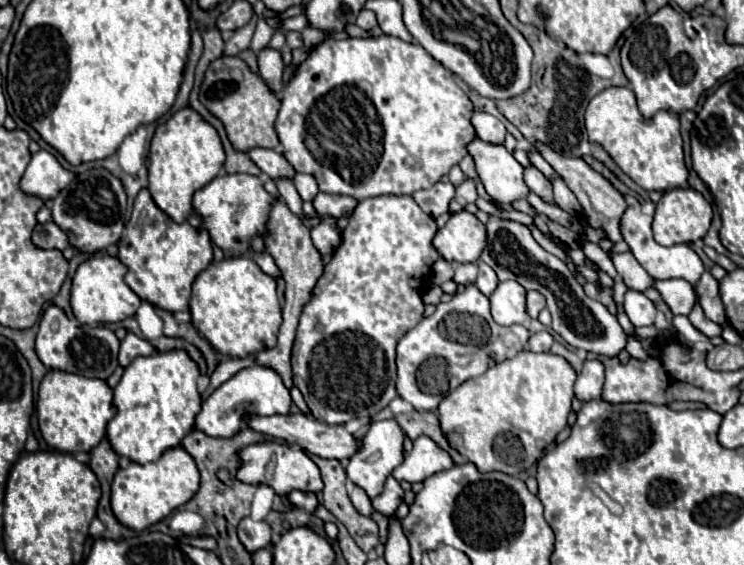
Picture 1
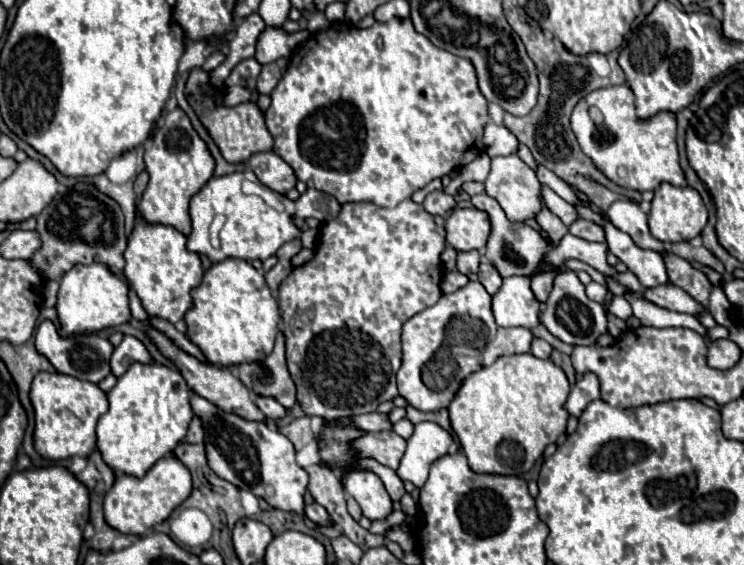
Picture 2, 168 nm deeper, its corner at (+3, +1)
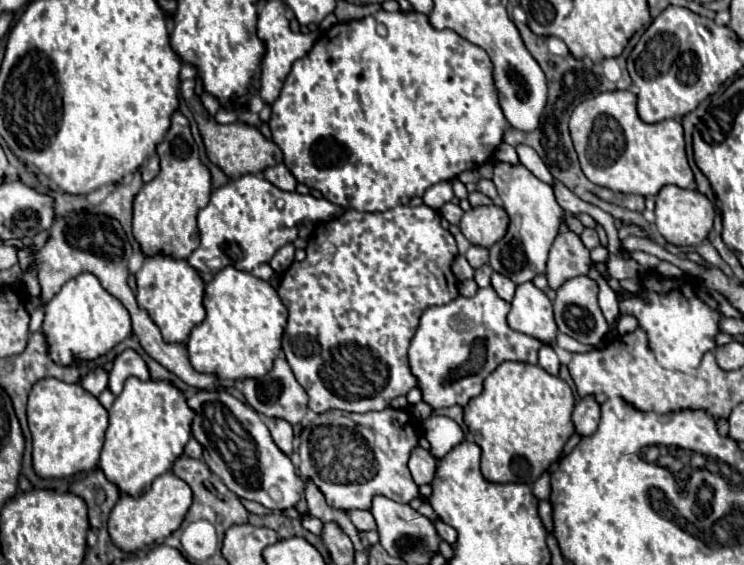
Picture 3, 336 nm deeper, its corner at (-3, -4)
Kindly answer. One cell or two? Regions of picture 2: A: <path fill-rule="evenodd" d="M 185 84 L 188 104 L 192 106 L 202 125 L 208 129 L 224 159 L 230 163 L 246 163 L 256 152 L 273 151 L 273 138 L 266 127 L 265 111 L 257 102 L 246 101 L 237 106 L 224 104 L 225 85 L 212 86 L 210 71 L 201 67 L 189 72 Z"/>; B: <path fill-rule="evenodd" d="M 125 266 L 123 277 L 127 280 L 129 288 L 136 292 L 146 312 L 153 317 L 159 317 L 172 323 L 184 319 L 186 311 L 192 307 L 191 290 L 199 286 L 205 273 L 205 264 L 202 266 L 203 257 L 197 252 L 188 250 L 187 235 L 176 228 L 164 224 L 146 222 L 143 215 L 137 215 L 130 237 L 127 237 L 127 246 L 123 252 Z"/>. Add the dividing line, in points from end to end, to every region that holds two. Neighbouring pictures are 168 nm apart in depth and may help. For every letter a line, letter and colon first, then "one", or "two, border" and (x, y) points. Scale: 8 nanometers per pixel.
A: one
B: one

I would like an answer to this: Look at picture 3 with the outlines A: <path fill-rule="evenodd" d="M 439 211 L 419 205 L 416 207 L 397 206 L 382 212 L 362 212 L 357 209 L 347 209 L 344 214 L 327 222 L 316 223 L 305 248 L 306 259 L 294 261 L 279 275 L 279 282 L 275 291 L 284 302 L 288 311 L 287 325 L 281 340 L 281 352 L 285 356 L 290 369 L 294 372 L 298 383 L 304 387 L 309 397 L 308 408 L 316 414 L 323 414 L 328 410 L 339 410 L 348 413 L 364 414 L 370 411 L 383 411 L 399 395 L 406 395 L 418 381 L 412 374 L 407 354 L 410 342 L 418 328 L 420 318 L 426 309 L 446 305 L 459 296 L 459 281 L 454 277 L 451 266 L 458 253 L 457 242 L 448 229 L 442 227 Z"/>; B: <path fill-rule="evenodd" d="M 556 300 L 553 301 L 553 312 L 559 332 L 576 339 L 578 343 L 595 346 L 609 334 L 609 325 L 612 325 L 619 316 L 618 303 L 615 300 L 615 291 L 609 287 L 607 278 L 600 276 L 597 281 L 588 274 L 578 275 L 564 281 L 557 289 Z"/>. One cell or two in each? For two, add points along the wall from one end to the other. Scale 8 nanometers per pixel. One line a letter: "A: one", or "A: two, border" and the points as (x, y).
A: one
B: two, border (597, 281), (597, 303), (603, 317), (609, 324)

